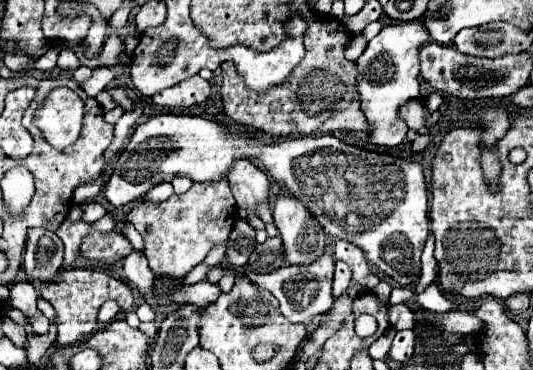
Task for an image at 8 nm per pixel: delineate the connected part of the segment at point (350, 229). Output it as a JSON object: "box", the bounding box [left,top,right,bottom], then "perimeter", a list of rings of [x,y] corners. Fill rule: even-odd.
{"box":[105,115,429,283],"perimeter":[[[155,115],[135,129],[127,147],[121,151],[109,177],[109,183],[105,185],[105,197],[111,205],[121,207],[131,201],[139,201],[155,183],[173,181],[179,175],[189,177],[193,181],[217,181],[227,175],[229,165],[237,159],[249,159],[253,163],[263,165],[281,187],[285,187],[299,201],[305,203],[305,207],[315,215],[315,219],[321,223],[327,235],[351,241],[357,247],[361,247],[367,261],[379,267],[393,281],[413,283],[421,273],[421,251],[429,235],[427,187],[421,163],[403,161],[387,153],[365,151],[347,145],[333,135],[307,135],[285,139],[281,143],[265,143],[263,139],[249,137],[247,133],[233,129],[233,123],[209,121],[193,115]]]}

